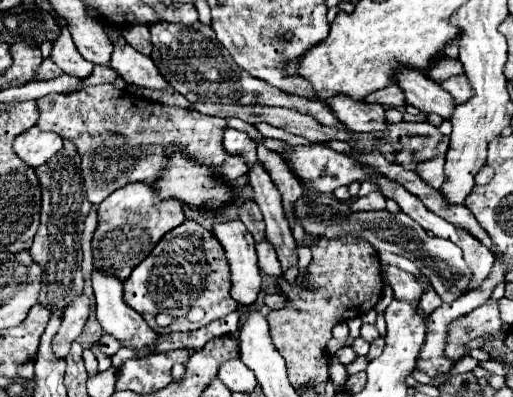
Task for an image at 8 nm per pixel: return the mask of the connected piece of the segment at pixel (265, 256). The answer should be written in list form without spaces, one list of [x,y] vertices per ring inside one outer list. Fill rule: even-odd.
[[[262,241],[262,243],[256,245],[256,251],[258,251],[258,267],[260,267],[260,271],[264,271],[266,275],[280,277],[282,267],[280,267],[280,261],[278,261],[278,255],[276,255],[272,243]]]

